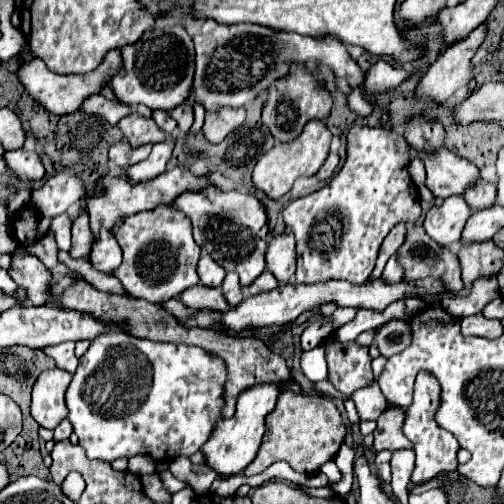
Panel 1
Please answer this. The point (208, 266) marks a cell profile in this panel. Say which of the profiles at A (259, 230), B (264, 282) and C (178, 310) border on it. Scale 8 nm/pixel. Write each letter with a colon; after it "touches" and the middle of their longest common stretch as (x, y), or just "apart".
A: touches (216, 261)
B: apart
C: apart

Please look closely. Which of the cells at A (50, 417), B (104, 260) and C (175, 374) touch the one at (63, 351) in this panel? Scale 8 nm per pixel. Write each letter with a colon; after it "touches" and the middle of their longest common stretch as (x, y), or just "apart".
A: touches (64, 369)
B: apart
C: touches (77, 366)

